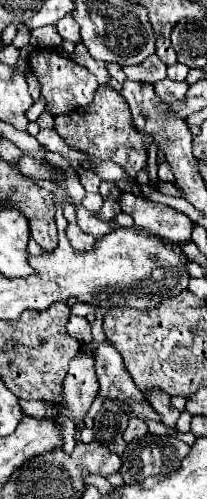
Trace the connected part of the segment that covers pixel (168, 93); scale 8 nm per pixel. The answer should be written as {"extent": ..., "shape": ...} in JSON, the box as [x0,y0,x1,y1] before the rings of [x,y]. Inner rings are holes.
{"extent":[154,79,188,103],"shape":[[[162,79],[158,83],[154,83],[154,89],[158,93],[158,97],[162,101],[170,101],[170,103],[178,103],[178,101],[186,101],[186,93],[188,93],[188,83],[186,81],[172,81],[172,79]]]}

